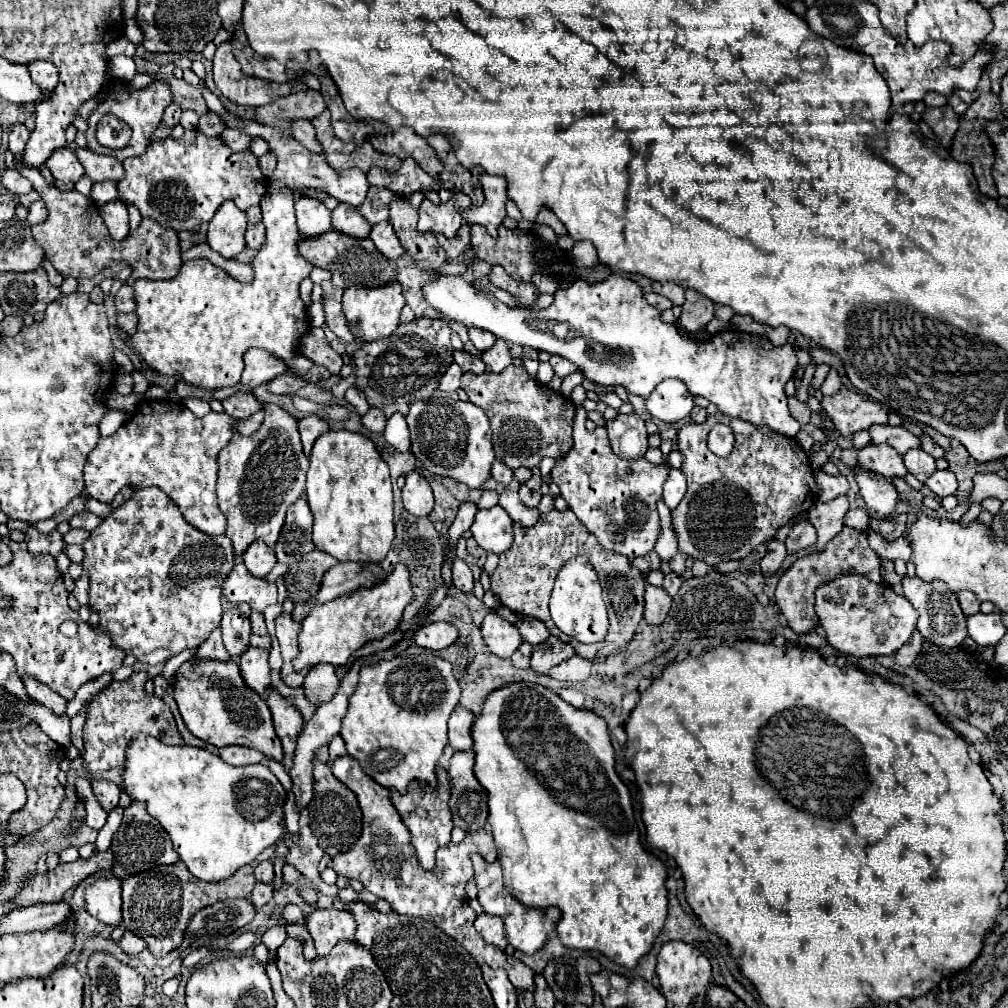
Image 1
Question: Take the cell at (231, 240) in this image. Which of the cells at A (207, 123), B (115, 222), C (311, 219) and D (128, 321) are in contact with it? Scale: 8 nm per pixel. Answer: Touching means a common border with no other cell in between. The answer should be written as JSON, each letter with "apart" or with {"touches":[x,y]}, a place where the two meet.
{"A":"apart","B":"apart","C":"apart","D":"apart"}

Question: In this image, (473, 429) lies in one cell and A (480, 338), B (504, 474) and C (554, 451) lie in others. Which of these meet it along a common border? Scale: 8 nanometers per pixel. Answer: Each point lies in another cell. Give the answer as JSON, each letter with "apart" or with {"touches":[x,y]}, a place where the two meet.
{"A":"apart","B":{"touches":[490,468]},"C":{"touches":[489,424]}}

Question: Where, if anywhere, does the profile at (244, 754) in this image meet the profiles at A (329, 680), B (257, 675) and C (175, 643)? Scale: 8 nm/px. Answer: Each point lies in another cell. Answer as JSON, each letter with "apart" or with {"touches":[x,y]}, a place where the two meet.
{"A":"apart","B":"apart","C":"apart"}

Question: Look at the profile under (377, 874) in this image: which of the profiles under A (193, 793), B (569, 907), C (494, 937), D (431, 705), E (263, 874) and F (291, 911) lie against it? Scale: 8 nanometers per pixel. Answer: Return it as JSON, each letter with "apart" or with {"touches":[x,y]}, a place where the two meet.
{"A":"apart","B":{"touches":[493,841]},"C":{"touches":[483,938]},"D":{"touches":[365,772]},"E":"apart","F":"apart"}

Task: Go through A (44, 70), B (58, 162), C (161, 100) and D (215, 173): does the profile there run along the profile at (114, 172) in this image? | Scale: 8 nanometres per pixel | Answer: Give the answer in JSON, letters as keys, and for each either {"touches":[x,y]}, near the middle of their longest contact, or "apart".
{"A":"apart","B":{"touches":[79,160]},"C":{"touches":[103,153]},"D":{"touches":[124,172]}}

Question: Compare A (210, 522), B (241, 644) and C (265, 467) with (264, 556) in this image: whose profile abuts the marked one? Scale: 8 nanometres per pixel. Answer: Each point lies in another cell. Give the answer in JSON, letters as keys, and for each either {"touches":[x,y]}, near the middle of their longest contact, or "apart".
{"A":"apart","B":"apart","C":{"touches":[255,540]}}

